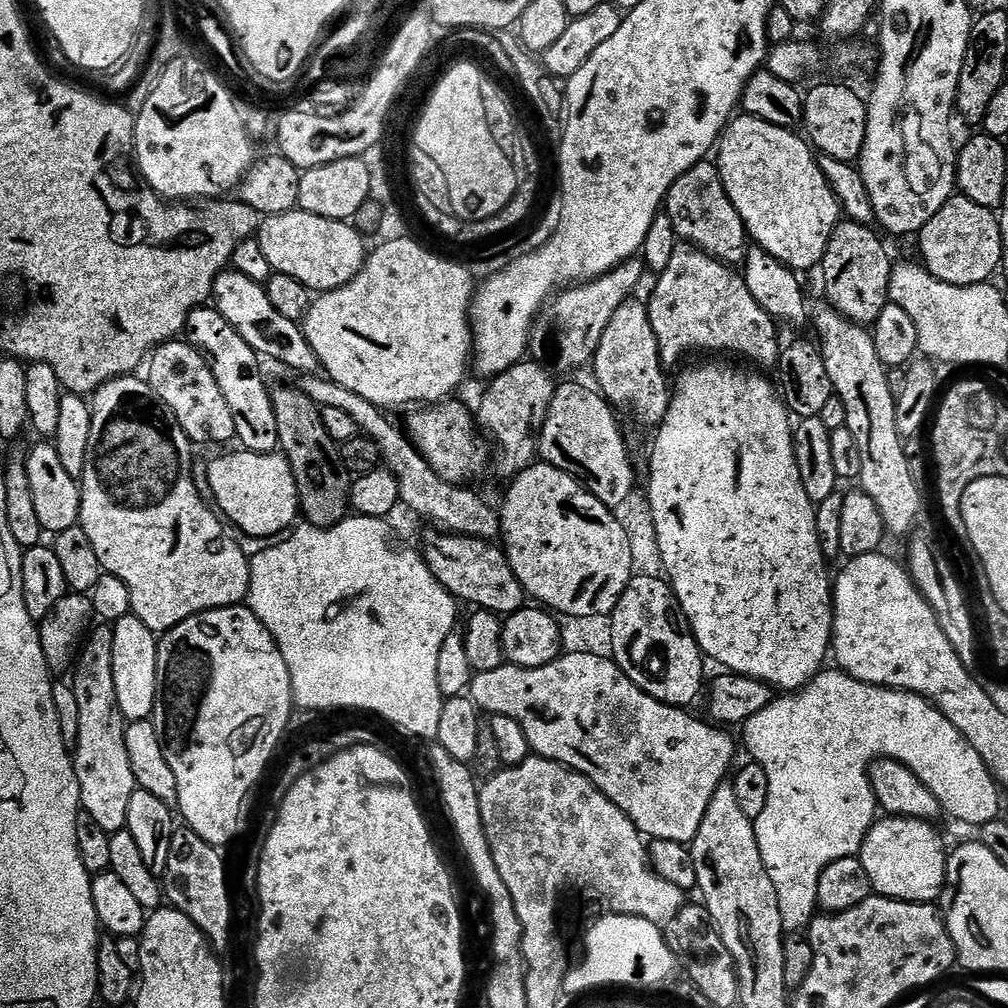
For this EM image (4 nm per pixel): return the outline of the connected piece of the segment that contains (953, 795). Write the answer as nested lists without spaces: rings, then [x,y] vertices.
[[[821,670],[817,672],[816,677],[813,678],[810,683],[805,684],[803,688],[791,694],[777,695],[766,707],[762,710],[758,710],[758,714],[754,714],[754,716],[742,726],[744,744],[748,747],[749,754],[752,755],[749,757],[751,757],[754,763],[766,774],[766,782],[768,783],[766,804],[762,806],[762,812],[754,818],[754,829],[756,831],[757,848],[760,851],[760,858],[761,862],[764,864],[764,870],[768,874],[770,892],[774,897],[774,907],[779,923],[783,925],[783,927],[785,924],[788,930],[800,930],[809,923],[810,917],[817,907],[816,883],[822,874],[822,870],[842,858],[856,856],[864,844],[864,835],[866,835],[870,827],[870,819],[868,820],[867,810],[864,808],[836,808],[836,800],[841,800],[844,804],[860,804],[864,799],[867,801],[870,796],[868,769],[876,760],[893,760],[909,768],[910,771],[927,786],[930,790],[930,794],[934,794],[934,798],[938,798],[941,809],[943,809],[945,813],[949,812],[954,819],[961,820],[964,824],[973,824],[973,826],[988,824],[991,820],[997,819],[997,817],[1001,815],[999,796],[1001,793],[998,791],[996,781],[989,775],[988,767],[982,762],[982,758],[976,753],[974,746],[970,746],[970,742],[966,742],[966,738],[962,738],[962,734],[956,729],[954,722],[950,722],[936,707],[928,703],[924,697],[915,696],[913,692],[901,692],[898,688],[879,688],[877,684],[867,684],[861,680],[854,679],[854,677],[849,676],[848,673],[843,670],[835,671],[836,672],[827,672],[827,670]]]

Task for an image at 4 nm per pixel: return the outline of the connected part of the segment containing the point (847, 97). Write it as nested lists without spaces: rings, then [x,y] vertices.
[[[820,84],[817,88],[809,90],[803,97],[803,127],[808,127],[806,131],[807,139],[813,149],[820,156],[829,156],[835,160],[841,160],[847,164],[859,161],[860,152],[864,149],[866,142],[866,122],[868,121],[868,105],[865,97],[859,96],[852,88],[847,88],[844,84]]]

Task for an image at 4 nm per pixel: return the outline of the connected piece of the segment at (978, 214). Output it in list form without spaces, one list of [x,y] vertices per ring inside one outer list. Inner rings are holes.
[[[956,194],[952,199],[945,202],[942,210],[926,222],[926,226],[918,233],[920,239],[920,256],[923,267],[928,269],[930,275],[942,282],[950,282],[950,286],[974,286],[975,284],[986,284],[993,279],[996,267],[1000,259],[1006,256],[1006,250],[1002,246],[1000,234],[1000,221],[997,213],[990,208],[978,206],[978,202],[970,202],[970,198]]]

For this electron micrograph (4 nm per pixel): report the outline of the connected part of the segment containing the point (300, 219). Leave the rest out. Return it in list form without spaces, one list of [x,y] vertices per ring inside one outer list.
[[[299,210],[267,217],[259,225],[258,241],[273,273],[288,275],[316,294],[346,286],[366,259],[366,241],[351,223]]]

